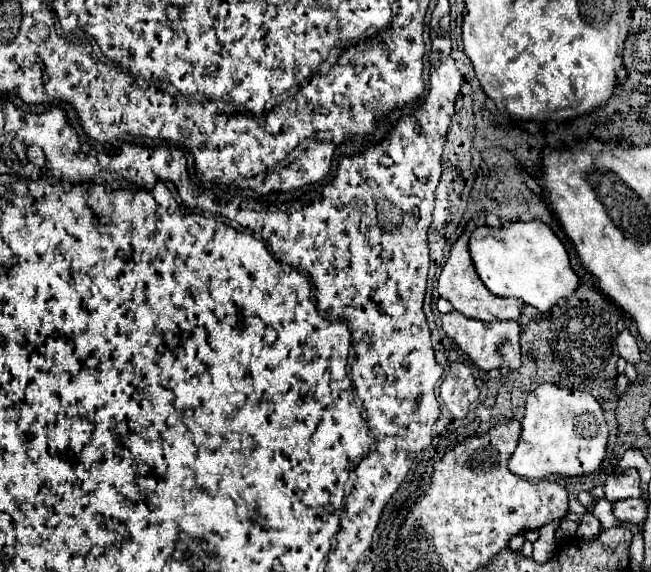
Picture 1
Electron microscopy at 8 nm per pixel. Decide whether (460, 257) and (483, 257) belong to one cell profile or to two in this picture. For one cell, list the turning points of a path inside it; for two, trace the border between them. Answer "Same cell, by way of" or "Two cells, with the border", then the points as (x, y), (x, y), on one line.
Two cells, with the border (487, 226), (477, 227), (476, 231), (472, 232), (472, 236), (470, 236), (469, 251), (477, 275), (492, 294), (502, 298), (520, 299), (523, 305)

